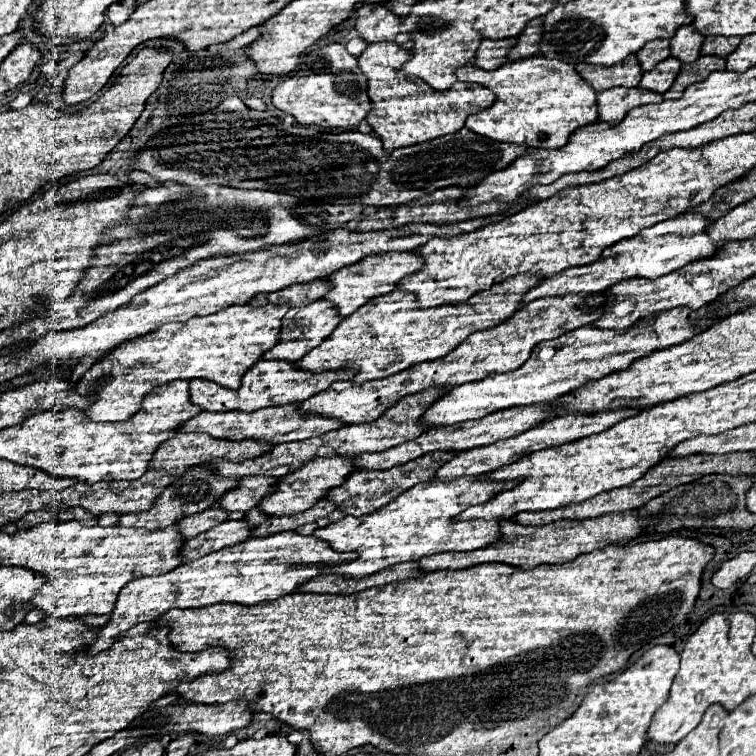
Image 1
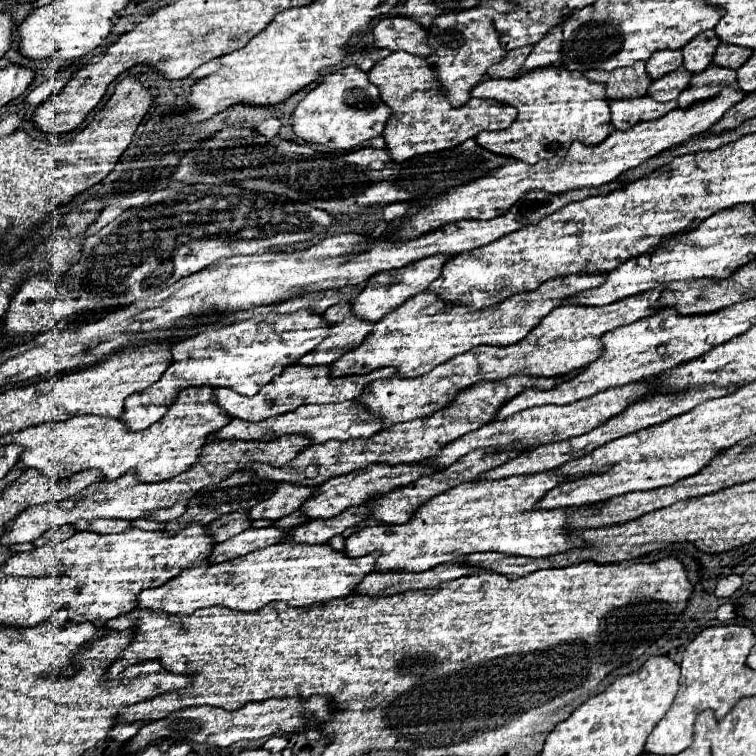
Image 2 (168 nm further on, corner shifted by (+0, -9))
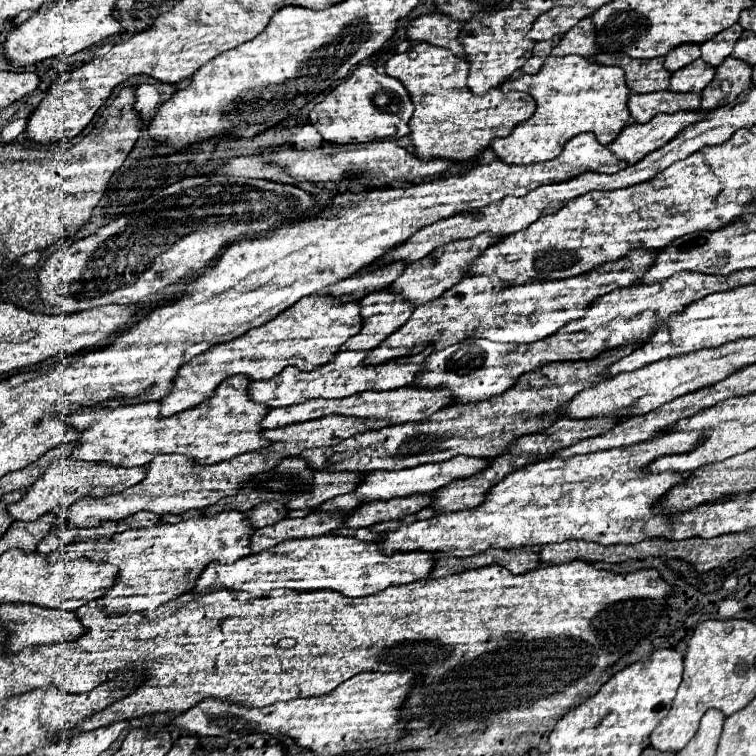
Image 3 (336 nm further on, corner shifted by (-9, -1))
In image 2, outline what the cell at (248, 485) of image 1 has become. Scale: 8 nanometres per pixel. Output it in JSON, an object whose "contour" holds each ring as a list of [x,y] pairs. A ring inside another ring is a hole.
{"contour":[[[280,483],[278,489],[266,499],[254,505],[254,509],[248,511],[250,519],[270,519],[276,521],[280,517],[286,517],[294,513],[306,499],[312,495],[312,487],[304,485],[292,485],[292,483]]]}

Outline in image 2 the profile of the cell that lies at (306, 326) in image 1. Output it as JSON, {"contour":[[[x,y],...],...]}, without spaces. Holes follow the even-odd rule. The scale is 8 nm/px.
{"contour":[[[338,303],[324,311],[324,321],[328,321],[328,337],[318,345],[318,349],[306,353],[302,357],[302,365],[314,367],[314,365],[330,365],[340,355],[362,343],[362,339],[372,331],[372,323],[354,319],[350,313],[350,303]]]}

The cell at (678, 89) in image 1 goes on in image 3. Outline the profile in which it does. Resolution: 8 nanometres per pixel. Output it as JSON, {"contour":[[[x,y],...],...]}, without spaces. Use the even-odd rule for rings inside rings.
{"contour":[[[727,57],[727,61],[723,61],[717,67],[715,79],[703,89],[701,93],[701,109],[703,111],[713,111],[717,107],[723,107],[731,101],[735,101],[735,97],[739,97],[743,91],[751,89],[751,65]]]}

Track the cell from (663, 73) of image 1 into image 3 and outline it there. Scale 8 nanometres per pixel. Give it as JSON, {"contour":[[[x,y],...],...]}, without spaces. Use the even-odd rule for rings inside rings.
{"contour":[[[697,59],[697,61],[689,63],[687,67],[673,73],[669,89],[679,91],[679,93],[687,93],[687,91],[701,93],[713,81],[713,77],[715,77],[715,67]]]}

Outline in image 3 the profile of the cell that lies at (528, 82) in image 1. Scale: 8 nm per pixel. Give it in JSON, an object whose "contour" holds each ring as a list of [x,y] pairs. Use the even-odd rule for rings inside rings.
{"contour":[[[579,55],[547,57],[543,69],[535,75],[521,75],[507,79],[501,85],[503,91],[523,91],[537,101],[537,111],[529,121],[519,123],[507,137],[493,141],[493,153],[511,165],[527,165],[549,161],[561,153],[563,145],[579,133],[591,131],[601,145],[609,145],[617,139],[623,127],[629,125],[629,89],[625,73],[619,67],[607,67],[593,63]]]}

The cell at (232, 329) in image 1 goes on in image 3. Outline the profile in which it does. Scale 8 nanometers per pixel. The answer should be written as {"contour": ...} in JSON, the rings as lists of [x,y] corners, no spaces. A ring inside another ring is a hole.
{"contour":[[[313,293],[311,297],[303,297],[303,301],[295,303],[291,309],[285,309],[279,317],[259,329],[251,329],[251,333],[245,333],[235,341],[215,345],[183,365],[175,379],[173,391],[161,399],[161,415],[169,417],[201,405],[215,395],[221,381],[239,373],[249,375],[253,381],[263,381],[275,377],[289,365],[299,367],[301,371],[321,367],[327,361],[333,361],[341,345],[361,331],[361,325],[363,319],[357,301],[341,303],[329,293]]]}

